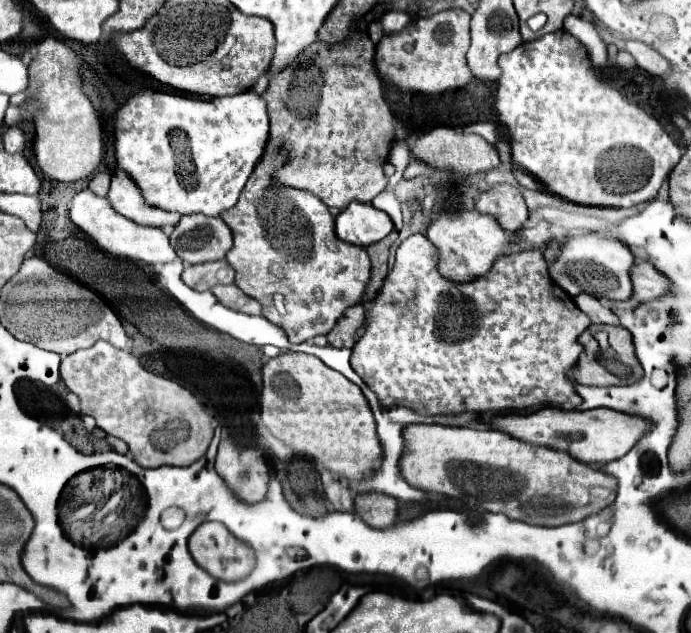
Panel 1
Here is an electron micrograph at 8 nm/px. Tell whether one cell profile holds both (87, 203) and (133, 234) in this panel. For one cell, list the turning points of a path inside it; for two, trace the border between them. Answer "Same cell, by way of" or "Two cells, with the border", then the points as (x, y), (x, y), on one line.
Same cell, by way of (106, 221)

